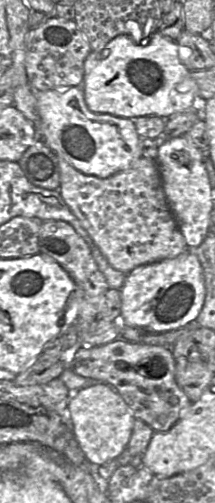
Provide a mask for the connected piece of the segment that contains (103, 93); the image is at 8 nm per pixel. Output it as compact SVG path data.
M143 26L150 37L147 45L141 45L127 34L120 34L107 43L101 51L91 51L84 62L84 79L82 89L87 107L99 114L110 114L134 120L144 116L158 116L167 120L169 117L184 111L198 110L198 87L189 71L179 57L179 45L171 38L154 31L150 26Z

